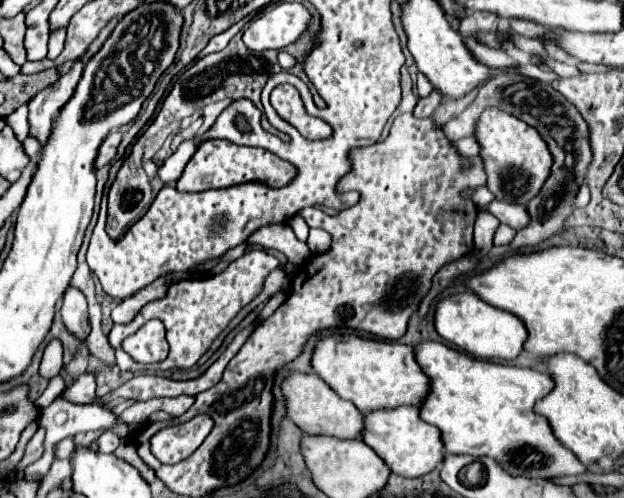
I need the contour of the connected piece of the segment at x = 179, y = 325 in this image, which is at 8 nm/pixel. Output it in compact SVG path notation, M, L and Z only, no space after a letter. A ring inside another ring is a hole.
M251 248L241 258L233 260L223 274L207 276L207 278L191 278L173 284L167 292L167 300L149 302L133 322L115 324L109 334L109 342L117 352L117 366L129 372L145 372L145 370L173 370L173 368L191 368L197 360L209 350L213 340L227 328L227 324L237 316L237 312L247 306L261 292L263 282L271 270L279 268L279 260L267 254L263 248ZM147 320L167 320L167 342L169 356L159 364L139 364L135 360L127 360L127 352L121 348L121 340L136 332L137 326L143 326Z

